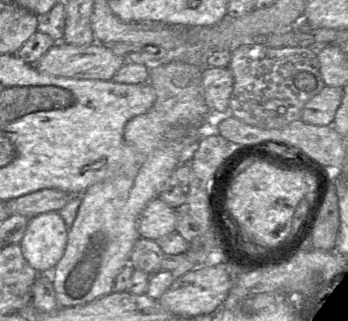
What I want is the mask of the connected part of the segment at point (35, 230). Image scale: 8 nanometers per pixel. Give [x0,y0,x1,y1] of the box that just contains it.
[20,212,68,273]

